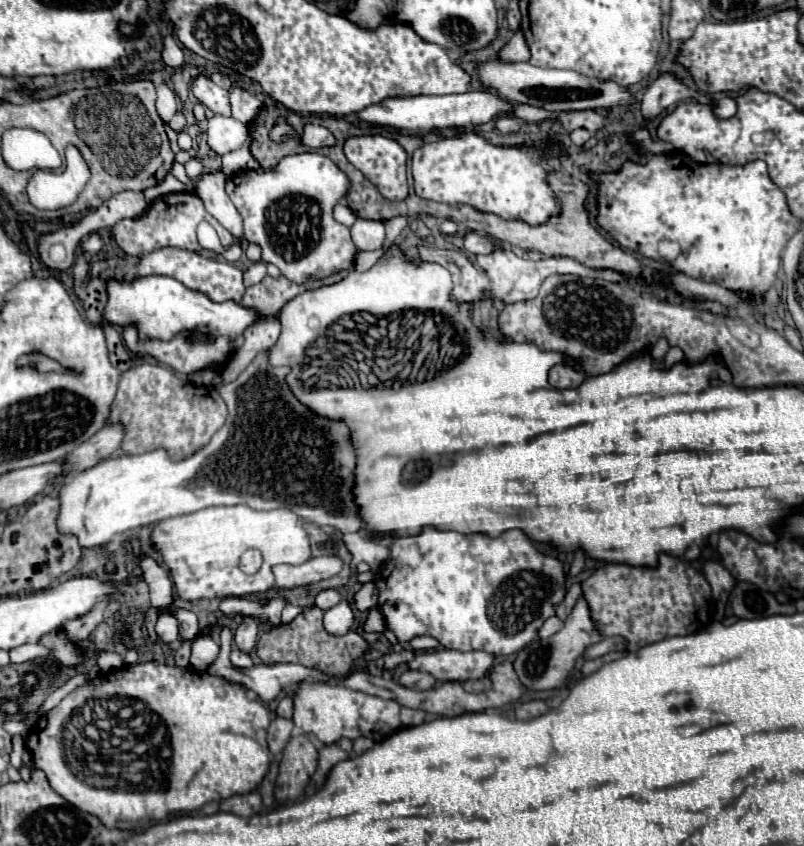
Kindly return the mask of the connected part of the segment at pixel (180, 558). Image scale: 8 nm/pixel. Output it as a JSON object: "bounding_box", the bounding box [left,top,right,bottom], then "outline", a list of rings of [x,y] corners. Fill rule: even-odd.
{"bounding_box":[152,505,312,601],"outline":[[[234,505],[234,507],[208,507],[200,509],[196,513],[178,515],[172,519],[164,519],[154,527],[152,543],[164,557],[166,565],[170,567],[170,575],[176,587],[176,595],[184,601],[196,601],[196,599],[224,599],[224,597],[244,597],[250,593],[266,593],[274,589],[274,575],[270,571],[276,563],[288,563],[288,565],[300,565],[312,557],[310,551],[310,537],[302,523],[298,523],[298,515],[290,509],[274,509],[274,511],[256,511],[248,505]],[[246,549],[260,549],[264,555],[262,569],[256,575],[246,575],[240,571],[238,561],[240,555]]]}

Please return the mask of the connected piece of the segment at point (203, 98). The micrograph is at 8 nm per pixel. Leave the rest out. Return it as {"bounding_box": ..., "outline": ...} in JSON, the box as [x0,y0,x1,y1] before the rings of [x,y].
{"bounding_box":[192,75,230,117],"outline":[[[198,75],[194,81],[192,81],[192,93],[194,97],[204,105],[208,107],[212,113],[218,113],[218,115],[224,115],[228,117],[230,115],[230,101],[228,101],[228,91],[224,87],[218,87],[214,85],[206,75]]]}

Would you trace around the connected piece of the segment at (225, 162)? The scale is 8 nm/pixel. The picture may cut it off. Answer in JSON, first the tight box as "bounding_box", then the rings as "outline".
{"bounding_box":[222,137,252,177],"outline":[[[248,137],[246,143],[244,143],[240,149],[222,155],[222,173],[224,173],[224,175],[232,177],[232,175],[236,175],[236,173],[246,171],[246,163],[248,163],[248,159],[252,157],[252,155],[250,155],[250,141],[252,141],[252,139]]]}

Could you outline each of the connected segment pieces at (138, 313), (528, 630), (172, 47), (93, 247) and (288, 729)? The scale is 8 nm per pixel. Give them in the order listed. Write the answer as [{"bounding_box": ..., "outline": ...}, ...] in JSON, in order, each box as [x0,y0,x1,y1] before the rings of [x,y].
[{"bounding_box":[104,277,258,341],"outline":[[[142,277],[130,283],[108,281],[108,305],[104,309],[104,319],[114,325],[136,323],[140,339],[168,341],[184,329],[196,329],[200,333],[206,333],[210,339],[218,335],[238,337],[258,319],[258,315],[256,311],[244,309],[234,301],[208,301],[204,293],[192,291],[172,277]]]},{"bounding_box":[374,527,566,655],"outline":[[[424,527],[422,533],[418,535],[408,535],[408,537],[396,537],[392,543],[392,557],[390,561],[384,565],[384,569],[380,569],[376,573],[374,583],[378,585],[380,591],[380,601],[378,601],[378,609],[384,615],[386,627],[398,637],[400,643],[408,643],[414,637],[422,637],[422,635],[430,635],[434,637],[442,647],[446,649],[456,649],[456,651],[486,651],[492,655],[512,655],[518,653],[524,645],[528,645],[536,635],[538,629],[542,627],[542,623],[554,615],[556,607],[554,603],[560,603],[562,599],[558,599],[558,593],[562,589],[562,593],[566,591],[566,577],[564,577],[564,565],[558,557],[554,555],[546,555],[542,551],[536,549],[534,541],[520,529],[510,529],[504,531],[500,537],[490,537],[486,533],[458,533],[458,531],[440,531],[434,527]]]},{"bounding_box":[162,37,184,67],"outline":[[[172,37],[164,39],[164,49],[162,49],[162,63],[168,67],[180,67],[184,65],[184,55],[182,49],[176,45]]]},{"bounding_box":[80,235,102,257],"outline":[[[90,235],[82,245],[80,245],[80,253],[86,257],[94,257],[98,251],[102,249],[102,239],[98,235]]]},{"bounding_box":[268,717,292,755],"outline":[[[276,717],[270,727],[268,727],[268,749],[272,755],[278,755],[284,745],[288,743],[290,739],[290,733],[292,733],[292,719],[284,719],[284,717]]]}]

